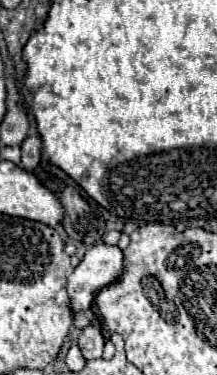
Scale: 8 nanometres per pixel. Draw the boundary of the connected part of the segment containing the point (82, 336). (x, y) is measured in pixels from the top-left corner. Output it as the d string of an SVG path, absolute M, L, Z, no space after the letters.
M95 325L85 327L79 333L79 339L77 339L77 345L79 345L79 349L81 349L85 359L99 359L101 353L103 353L103 343L105 343L103 333Z

